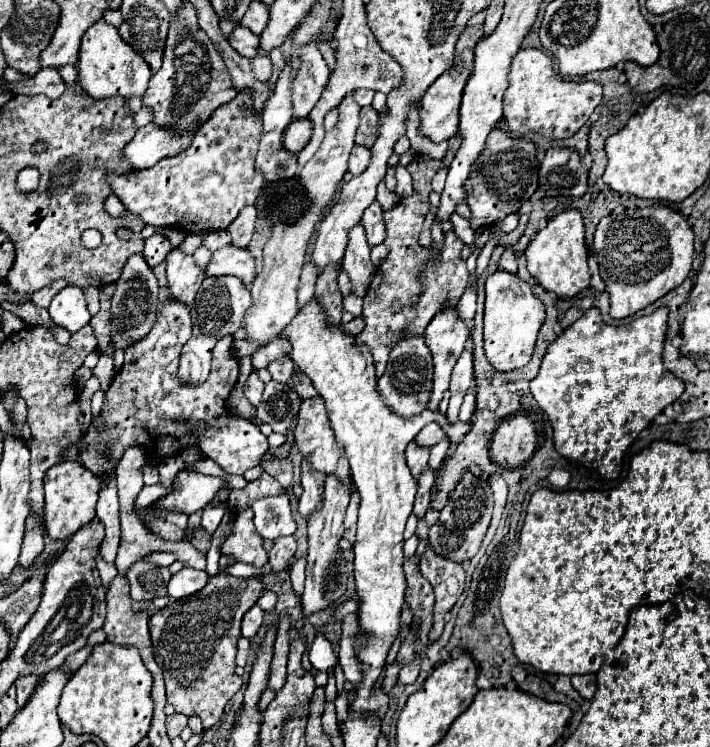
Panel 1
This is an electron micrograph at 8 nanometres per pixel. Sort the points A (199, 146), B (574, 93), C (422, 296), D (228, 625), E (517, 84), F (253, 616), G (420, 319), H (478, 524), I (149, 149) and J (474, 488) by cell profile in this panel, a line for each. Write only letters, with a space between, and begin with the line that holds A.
A
B E
C G
D
F
H J
I

